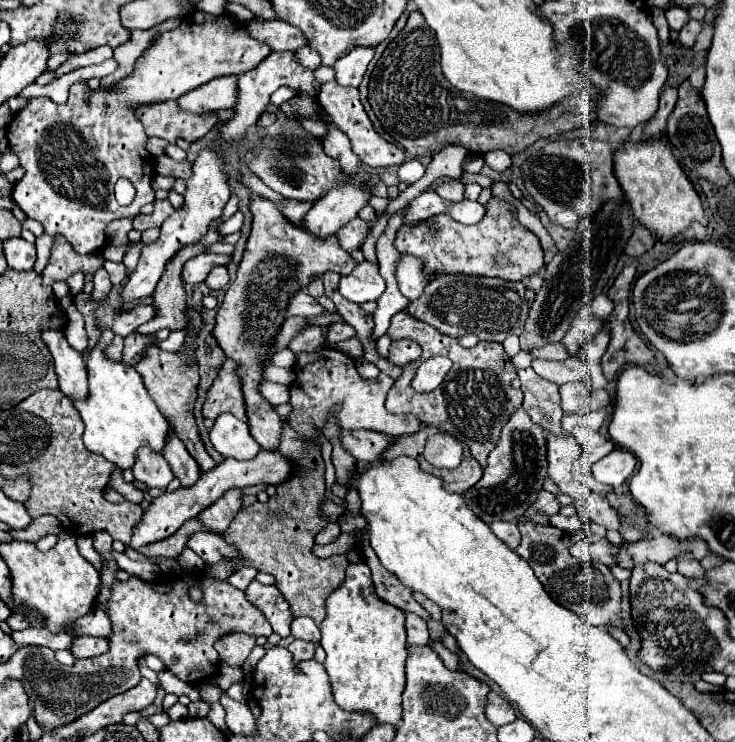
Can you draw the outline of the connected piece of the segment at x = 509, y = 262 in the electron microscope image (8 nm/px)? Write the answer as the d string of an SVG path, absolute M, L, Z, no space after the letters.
M497 198L489 200L485 218L475 226L463 226L447 214L439 214L415 228L399 230L395 248L401 254L413 254L427 260L427 268L435 268L435 274L469 272L473 276L497 276L517 282L545 266L539 238L517 220L517 210L511 204Z

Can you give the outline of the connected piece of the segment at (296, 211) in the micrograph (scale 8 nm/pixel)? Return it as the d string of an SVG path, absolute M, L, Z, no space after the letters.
M283 200L281 204L281 214L295 226L303 224L305 214L313 208L315 202L297 202L297 200Z

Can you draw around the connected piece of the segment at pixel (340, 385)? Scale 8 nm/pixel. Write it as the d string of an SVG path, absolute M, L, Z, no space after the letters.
M331 348L331 354L327 350L319 354L297 354L295 362L295 382L291 384L291 400L293 412L289 414L287 422L297 428L297 432L303 438L315 440L317 428L321 430L325 424L325 418L329 416L329 408L333 404L341 406L341 412L337 414L339 426L343 430L375 430L389 436L401 436L411 434L421 428L421 420L413 414L391 414L385 408L387 392L391 390L391 376L379 372L373 380L363 380L355 368L355 360L351 356L341 354L339 350Z

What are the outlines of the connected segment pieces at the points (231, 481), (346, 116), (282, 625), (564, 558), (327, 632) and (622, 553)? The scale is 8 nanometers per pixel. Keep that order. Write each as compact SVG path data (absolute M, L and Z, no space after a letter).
M261 450L251 460L225 458L221 464L217 464L217 468L203 474L195 486L179 488L175 492L167 492L163 496L153 498L149 508L143 510L139 524L133 528L131 548L141 548L145 544L169 538L171 534L175 534L183 526L183 522L199 516L207 506L211 506L215 500L219 500L219 496L223 496L223 492L227 492L229 488L245 488L251 484L275 484L277 486L283 480L289 480L289 476L293 476L293 464L279 450L273 450L273 452Z
M327 82L321 86L321 92L317 96L319 104L333 116L335 124L349 136L353 152L359 156L359 160L371 168L391 168L391 166L399 166L405 162L405 150L389 140L385 140L383 136L379 136L373 128L373 122L369 120L367 112L363 110L363 104L359 100L359 90L357 88L345 88L339 86L335 82Z
M253 580L247 588L245 588L245 596L247 600L251 600L253 606L257 606L267 622L271 624L275 634L289 634L289 624L293 622L293 616L289 612L289 604L283 602L281 592L275 586L263 586L257 580Z
M525 520L519 522L519 530L523 534L523 540L517 546L517 554L529 562L539 582L557 604L569 608L571 612L575 612L593 626L613 624L617 628L623 628L623 622L619 618L621 586L611 576L611 572L603 572L603 566L591 566L573 558L569 554L571 546L569 534L551 524L533 524Z
M365 562L349 564L345 570L345 582L327 598L327 618L321 624L321 646L327 652L323 662L329 676L335 702L347 712L373 714L377 724L397 726L401 722L401 694L405 688L405 616L395 606L383 602L373 588L371 572Z
M663 534L663 536L655 536L653 540L633 542L629 548L619 548L615 558L621 568L633 570L635 566L645 562L665 564L671 558L675 558L681 550L689 550L697 560L709 554L709 548L707 544L703 544L703 540L675 540Z

